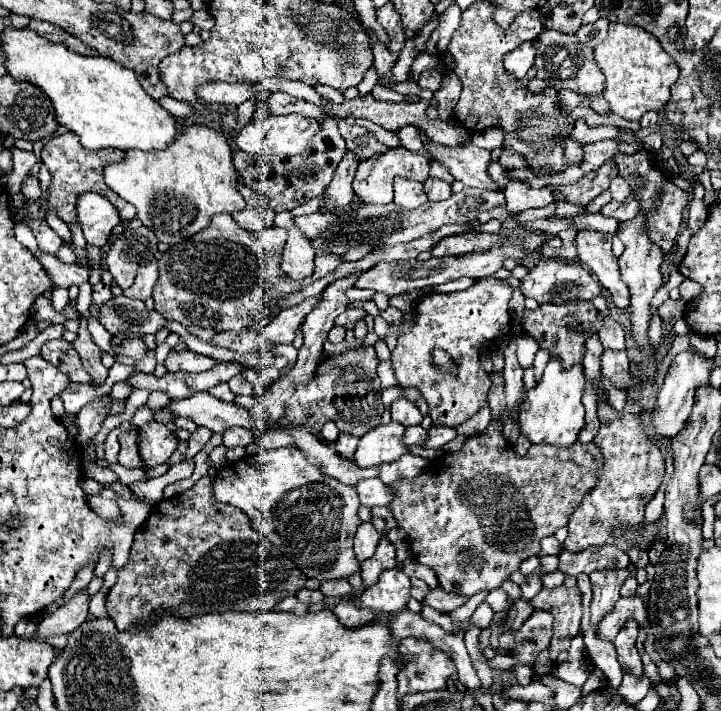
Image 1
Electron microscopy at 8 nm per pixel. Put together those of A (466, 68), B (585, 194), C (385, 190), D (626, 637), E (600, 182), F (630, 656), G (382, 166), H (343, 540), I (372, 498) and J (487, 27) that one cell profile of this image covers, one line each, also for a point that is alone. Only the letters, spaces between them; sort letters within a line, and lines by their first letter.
A J
B E
C G
D F
H
I

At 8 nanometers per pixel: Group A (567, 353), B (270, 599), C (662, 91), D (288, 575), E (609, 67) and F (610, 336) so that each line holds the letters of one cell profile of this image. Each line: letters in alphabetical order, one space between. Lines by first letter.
A
B D
C E
F

